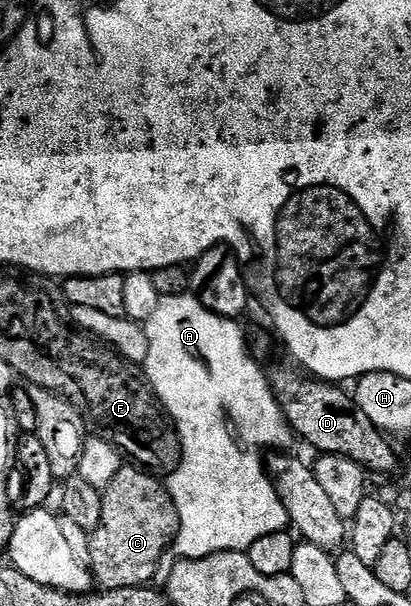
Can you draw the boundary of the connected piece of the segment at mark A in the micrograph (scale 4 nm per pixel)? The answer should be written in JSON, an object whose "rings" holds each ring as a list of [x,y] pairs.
{"rings":[[[189,292],[180,296],[159,298],[156,304],[156,312],[152,312],[152,316],[144,323],[146,332],[146,360],[144,363],[146,373],[144,373],[144,378],[149,382],[155,396],[158,397],[169,421],[173,422],[174,427],[177,428],[178,439],[182,442],[182,458],[178,462],[177,468],[165,479],[166,488],[176,504],[176,512],[178,513],[178,524],[172,539],[172,550],[178,553],[177,557],[179,559],[203,558],[209,554],[219,554],[225,550],[241,550],[244,552],[249,546],[256,544],[256,540],[260,540],[260,536],[275,534],[281,530],[286,530],[291,525],[288,512],[285,511],[284,504],[281,503],[281,498],[277,495],[276,488],[266,472],[264,452],[285,451],[288,447],[286,445],[292,440],[295,441],[296,435],[290,429],[290,425],[286,423],[284,412],[275,400],[274,393],[270,391],[270,380],[267,371],[265,369],[262,371],[258,367],[261,365],[250,353],[247,337],[242,336],[242,330],[238,325],[239,323],[235,319],[216,316],[216,312],[204,308],[204,304],[200,304],[200,300]]]}

